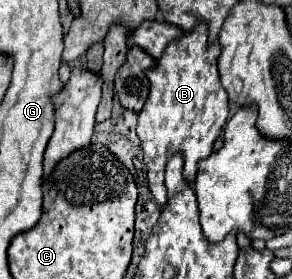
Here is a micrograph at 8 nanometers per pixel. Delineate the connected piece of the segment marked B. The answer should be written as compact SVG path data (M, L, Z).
M197 25L191 33L173 41L157 67L147 71L151 81L149 97L139 111L137 135L141 139L141 149L145 153L147 181L155 203L163 209L167 203L167 189L163 183L163 173L167 161L175 155L183 155L183 177L187 183L195 181L197 163L213 153L213 143L223 133L229 117L227 93L219 81L217 57L221 47L207 43L207 25Z

